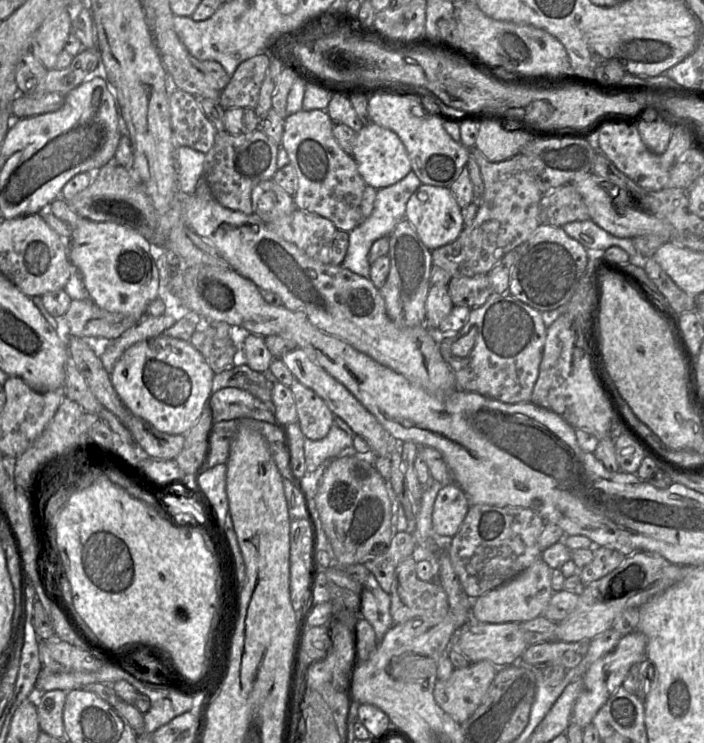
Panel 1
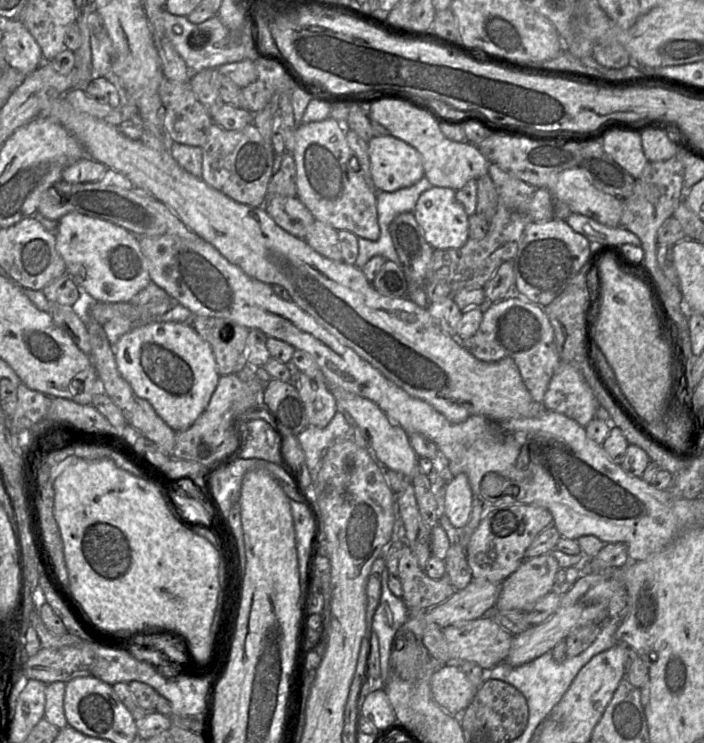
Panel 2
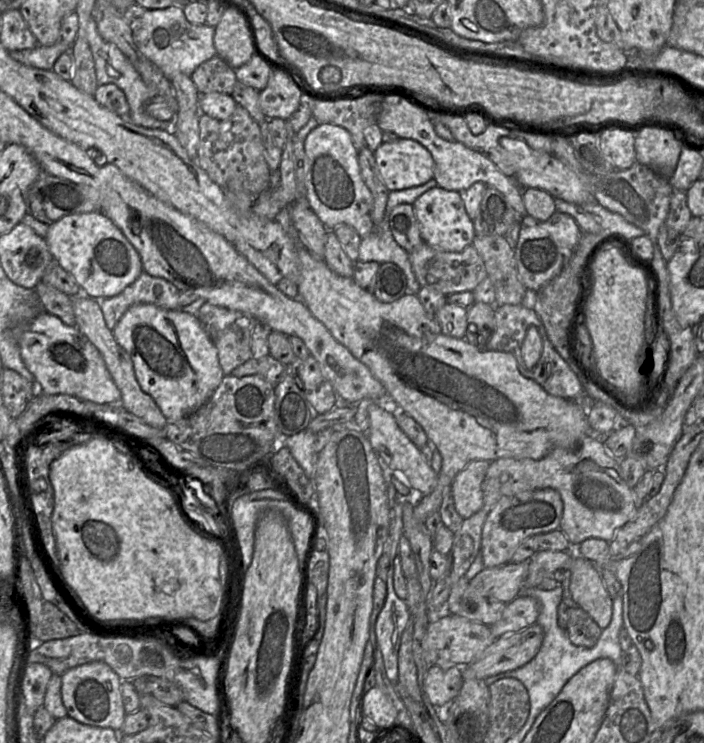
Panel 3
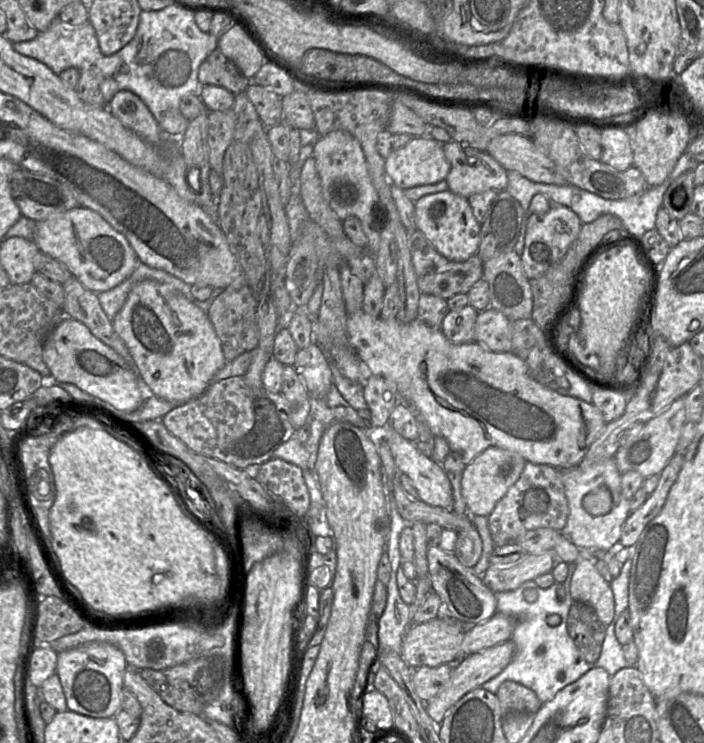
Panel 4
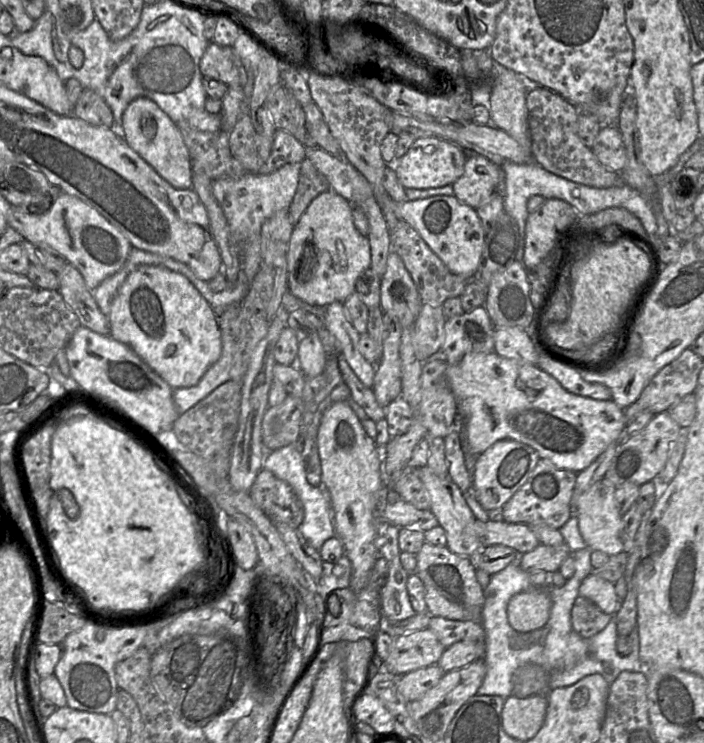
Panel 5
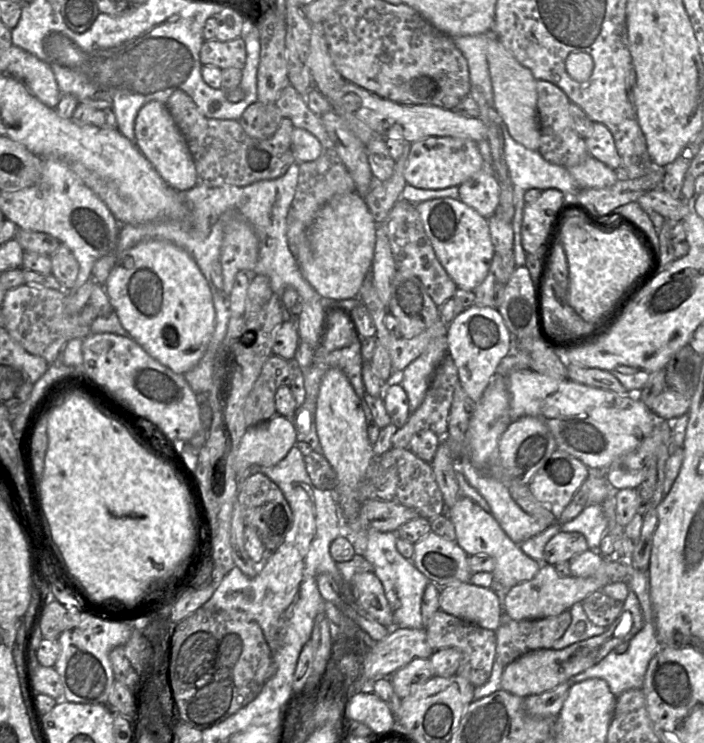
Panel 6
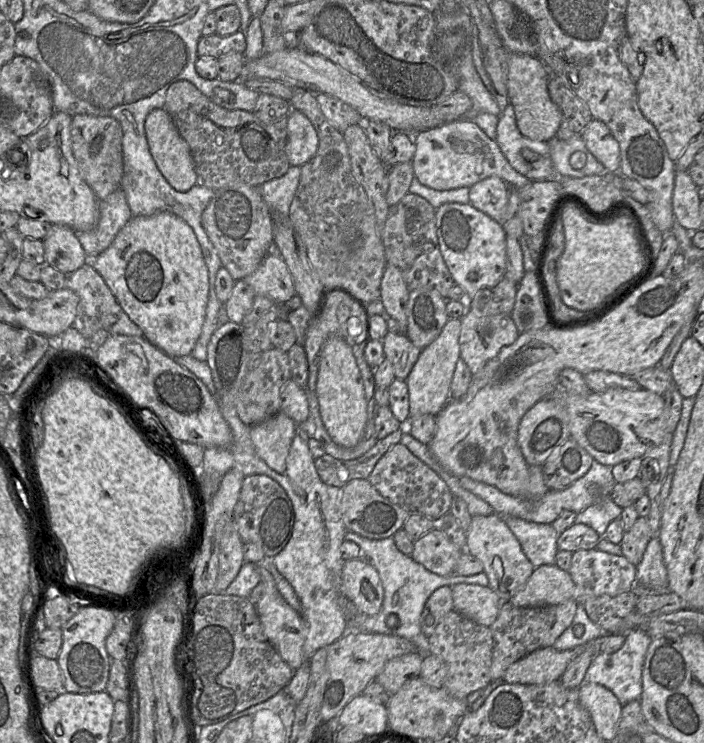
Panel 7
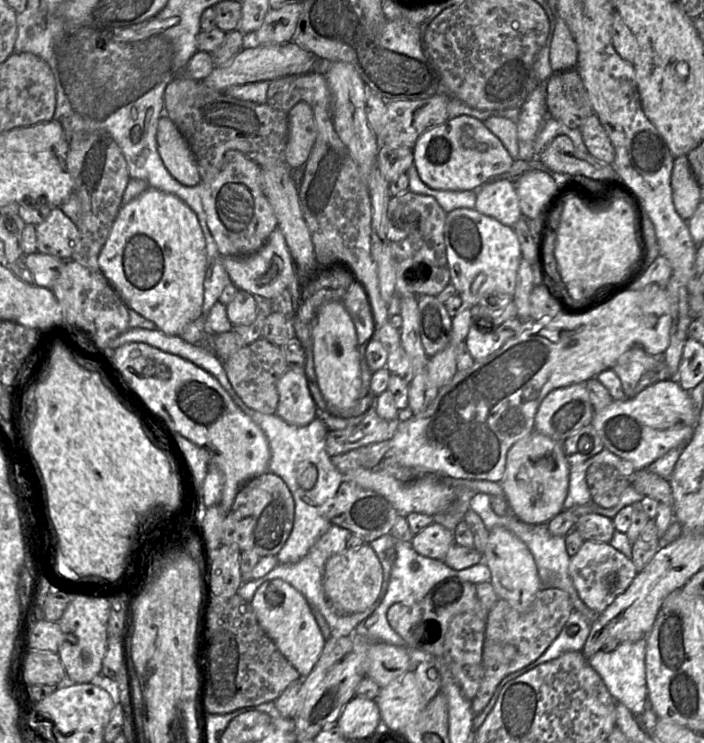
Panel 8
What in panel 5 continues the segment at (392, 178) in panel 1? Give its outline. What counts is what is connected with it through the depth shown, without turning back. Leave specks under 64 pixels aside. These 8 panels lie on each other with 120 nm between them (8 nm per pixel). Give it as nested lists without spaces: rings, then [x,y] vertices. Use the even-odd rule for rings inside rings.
[[[436,137],[417,138],[406,154],[392,166],[400,184],[411,189],[430,189],[452,185],[464,173],[466,155],[457,145]]]

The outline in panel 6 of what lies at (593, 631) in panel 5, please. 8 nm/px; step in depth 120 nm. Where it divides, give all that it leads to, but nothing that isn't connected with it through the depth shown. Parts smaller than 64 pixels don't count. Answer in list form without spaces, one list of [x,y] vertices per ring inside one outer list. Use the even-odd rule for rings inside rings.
[[[599,590],[582,600],[581,605],[593,624],[608,627],[619,616],[623,602],[613,599]]]

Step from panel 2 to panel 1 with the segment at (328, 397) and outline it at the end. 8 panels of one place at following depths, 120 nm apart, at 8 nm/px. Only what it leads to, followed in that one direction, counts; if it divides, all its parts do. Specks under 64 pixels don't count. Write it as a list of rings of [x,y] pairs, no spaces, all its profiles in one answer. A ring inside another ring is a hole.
[[[295,381],[291,386],[298,423],[305,438],[323,439],[334,424],[335,415],[326,402],[312,389]]]

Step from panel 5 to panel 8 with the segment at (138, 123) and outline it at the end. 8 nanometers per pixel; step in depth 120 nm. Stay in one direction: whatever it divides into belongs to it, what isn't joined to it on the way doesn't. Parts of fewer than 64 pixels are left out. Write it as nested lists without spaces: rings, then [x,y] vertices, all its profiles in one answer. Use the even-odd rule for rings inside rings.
[[[167,115],[159,119],[157,145],[163,163],[174,179],[189,187],[202,182],[196,158],[189,143]]]

